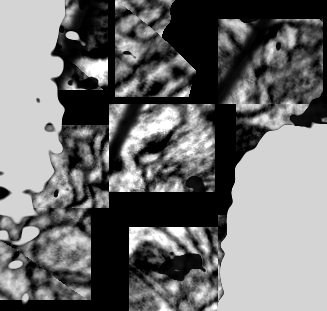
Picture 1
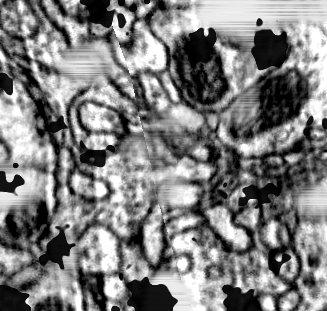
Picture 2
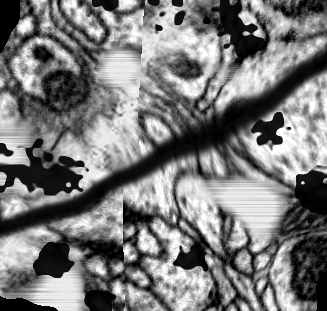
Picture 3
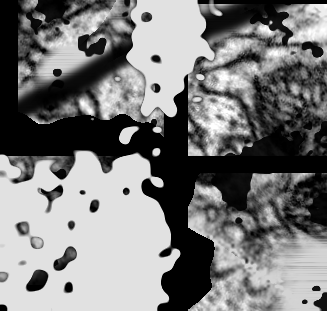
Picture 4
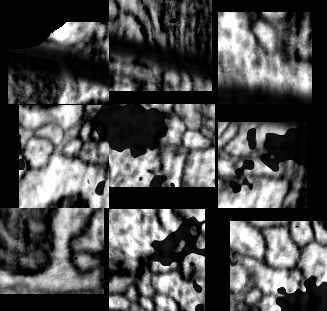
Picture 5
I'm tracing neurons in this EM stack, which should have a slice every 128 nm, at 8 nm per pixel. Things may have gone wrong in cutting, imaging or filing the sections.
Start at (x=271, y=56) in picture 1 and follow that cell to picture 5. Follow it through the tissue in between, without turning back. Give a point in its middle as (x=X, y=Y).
(x=317, y=262)

